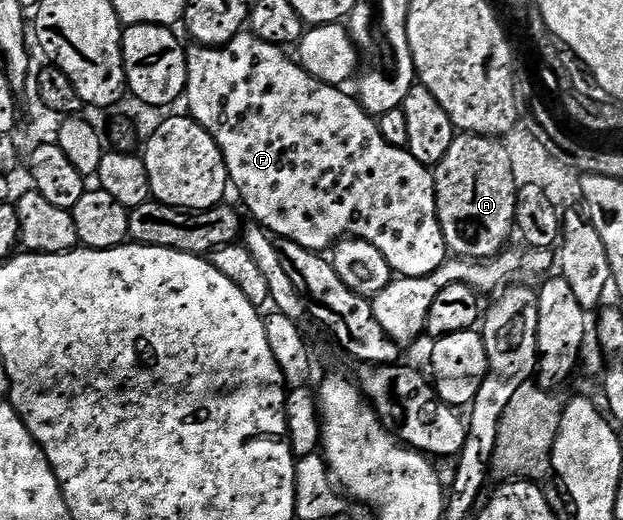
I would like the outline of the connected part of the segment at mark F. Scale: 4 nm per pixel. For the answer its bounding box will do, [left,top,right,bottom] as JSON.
[183,32,447,277]

